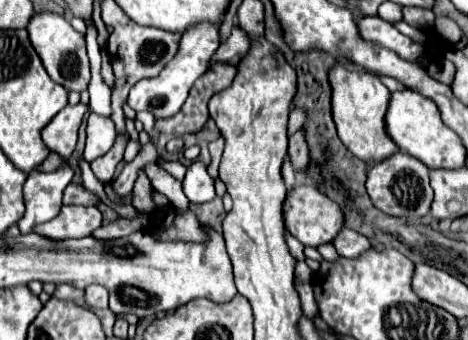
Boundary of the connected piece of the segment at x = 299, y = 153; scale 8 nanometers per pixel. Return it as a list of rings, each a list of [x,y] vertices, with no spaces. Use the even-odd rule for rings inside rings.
[[[296,131],[290,137],[290,145],[288,145],[288,159],[292,163],[292,167],[296,171],[304,171],[308,165],[308,145],[304,141],[304,133]]]

